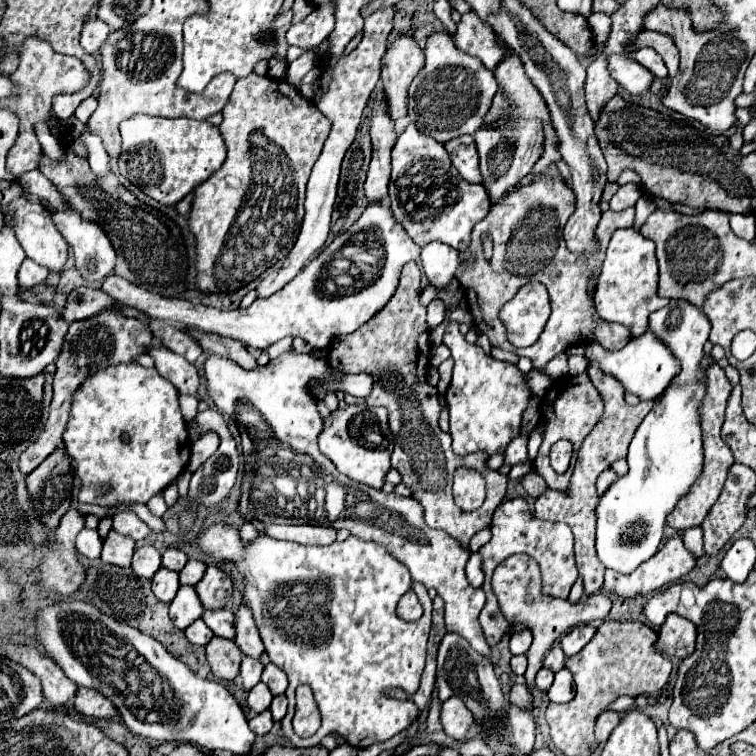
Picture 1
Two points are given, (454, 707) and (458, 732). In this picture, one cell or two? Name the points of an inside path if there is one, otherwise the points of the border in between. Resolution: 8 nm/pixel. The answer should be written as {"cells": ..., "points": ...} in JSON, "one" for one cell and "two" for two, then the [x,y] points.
{"cells":"one","points":[[451,720]]}

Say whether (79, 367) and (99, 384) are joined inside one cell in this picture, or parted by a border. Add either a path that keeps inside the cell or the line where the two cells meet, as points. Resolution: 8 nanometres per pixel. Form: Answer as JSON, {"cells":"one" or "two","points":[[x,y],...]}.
{"cells":"two","points":[[66,428],[70,418],[74,393],[78,391],[82,383],[86,382],[86,379],[97,375],[98,371],[106,370],[108,367],[136,362]]}

